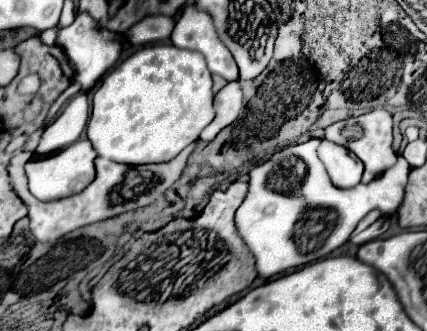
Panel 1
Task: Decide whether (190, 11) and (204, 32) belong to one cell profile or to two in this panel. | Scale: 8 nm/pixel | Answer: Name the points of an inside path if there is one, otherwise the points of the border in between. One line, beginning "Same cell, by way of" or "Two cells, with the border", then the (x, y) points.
Same cell, by way of (193, 22)

